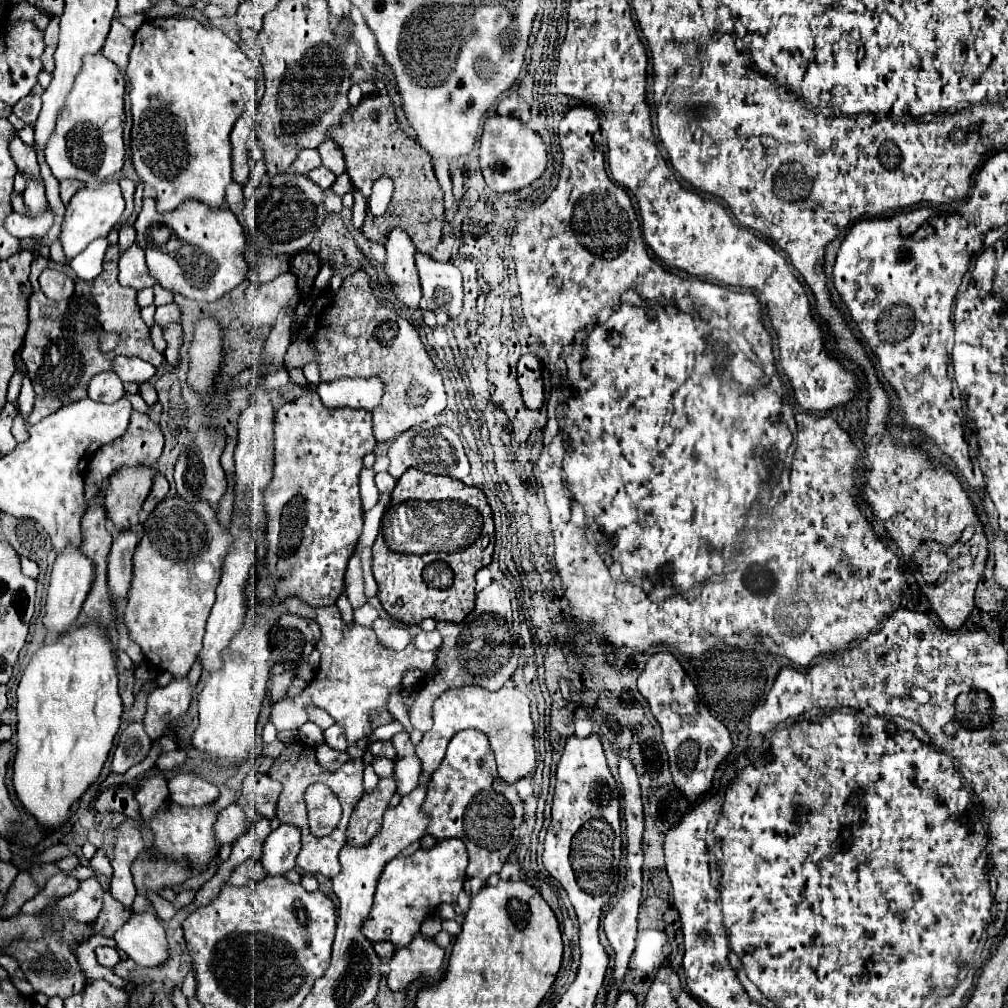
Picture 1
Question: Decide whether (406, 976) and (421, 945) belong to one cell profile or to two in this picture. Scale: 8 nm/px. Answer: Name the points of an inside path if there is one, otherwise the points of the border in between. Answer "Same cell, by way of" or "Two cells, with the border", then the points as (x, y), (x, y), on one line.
Same cell, by way of (415, 960)

